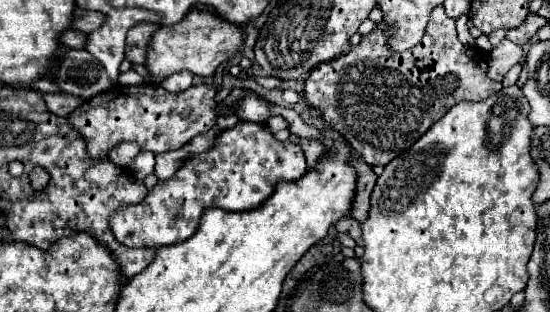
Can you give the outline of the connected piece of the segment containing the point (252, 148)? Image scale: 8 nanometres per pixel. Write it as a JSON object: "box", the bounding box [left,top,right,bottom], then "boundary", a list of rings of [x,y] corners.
{"box":[110,121,308,247],"boundary":[[[240,121],[236,127],[222,131],[216,137],[216,143],[210,151],[202,155],[194,155],[182,163],[182,167],[174,173],[172,179],[160,181],[154,185],[152,191],[144,197],[138,205],[128,205],[124,209],[118,209],[114,217],[110,217],[110,231],[114,237],[118,237],[118,243],[126,247],[162,247],[162,245],[174,245],[190,239],[200,223],[202,211],[208,207],[220,207],[226,211],[250,211],[260,207],[272,193],[274,187],[282,181],[296,181],[308,171],[304,151],[300,145],[290,141],[276,141],[270,129],[262,123],[248,123]]]}

